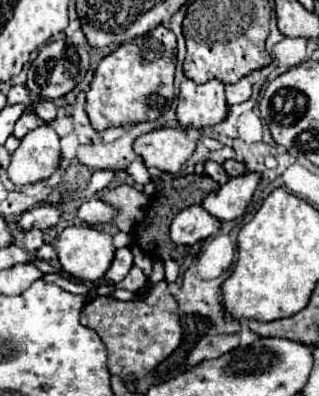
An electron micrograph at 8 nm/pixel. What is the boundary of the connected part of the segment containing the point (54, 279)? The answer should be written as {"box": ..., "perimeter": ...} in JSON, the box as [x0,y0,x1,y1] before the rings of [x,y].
{"box":[43,273,96,294],"perimeter":[[[53,273],[45,274],[43,280],[47,283],[54,283],[58,285],[60,288],[72,294],[87,294],[96,287],[96,283],[92,282],[76,283],[72,282],[66,277]]]}

